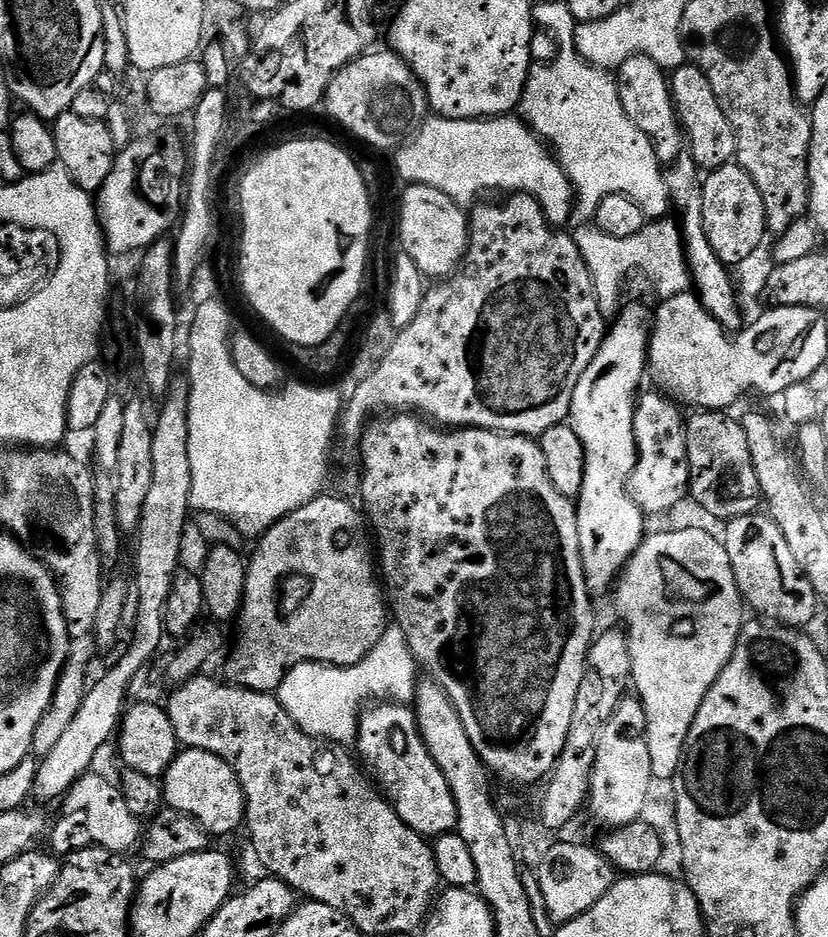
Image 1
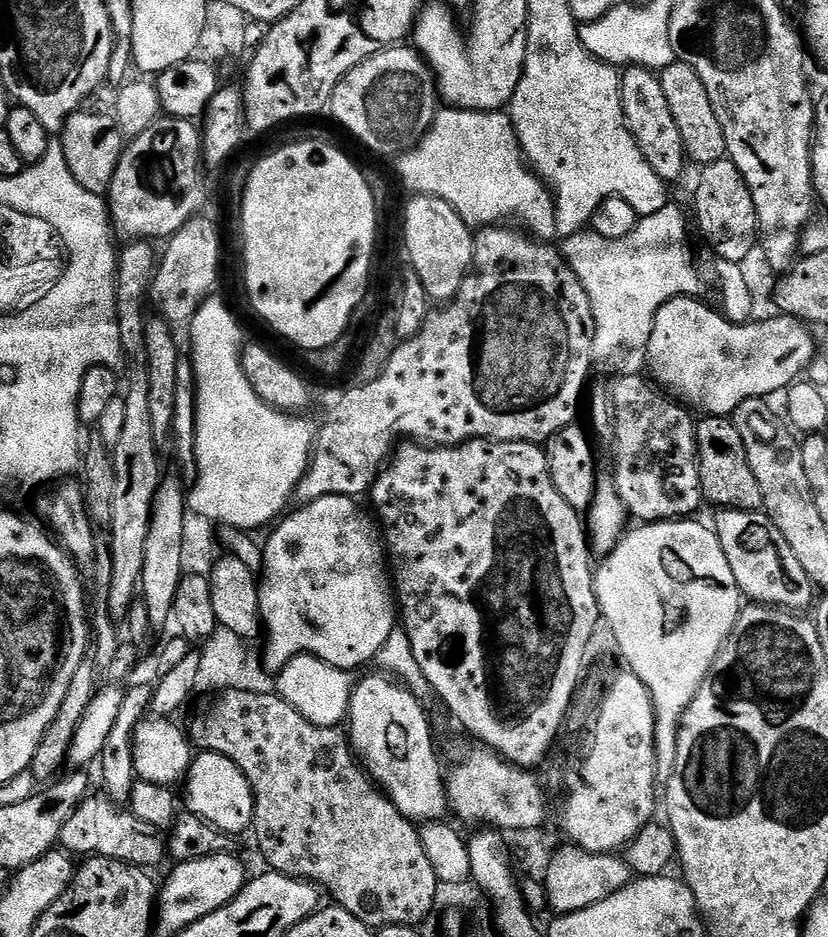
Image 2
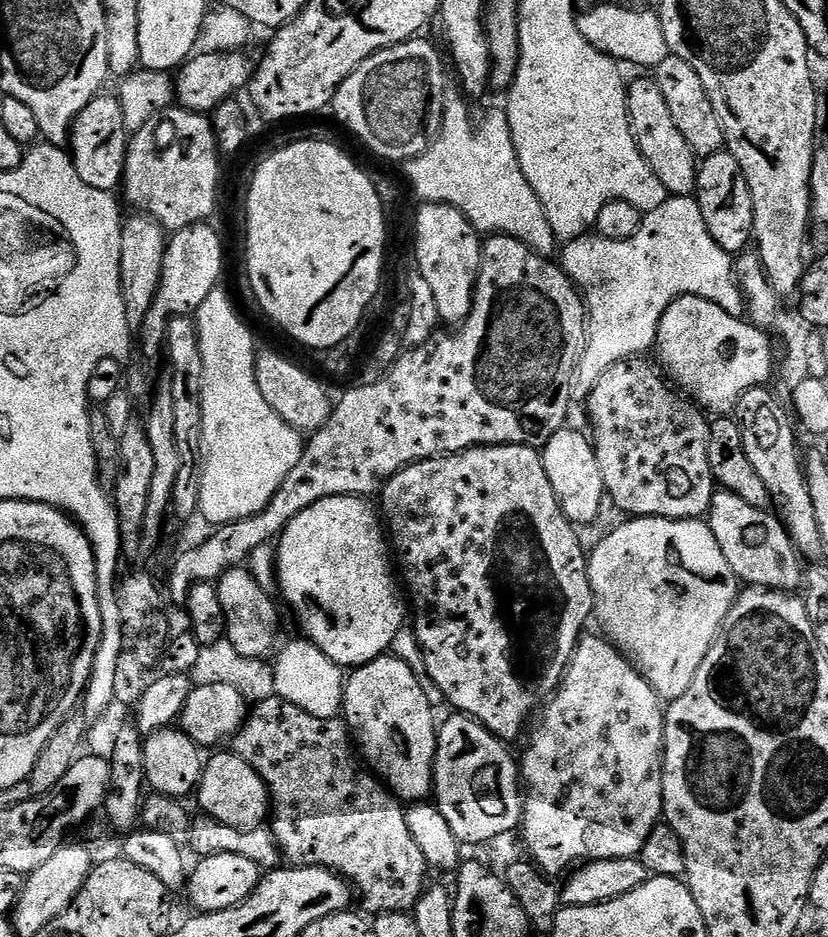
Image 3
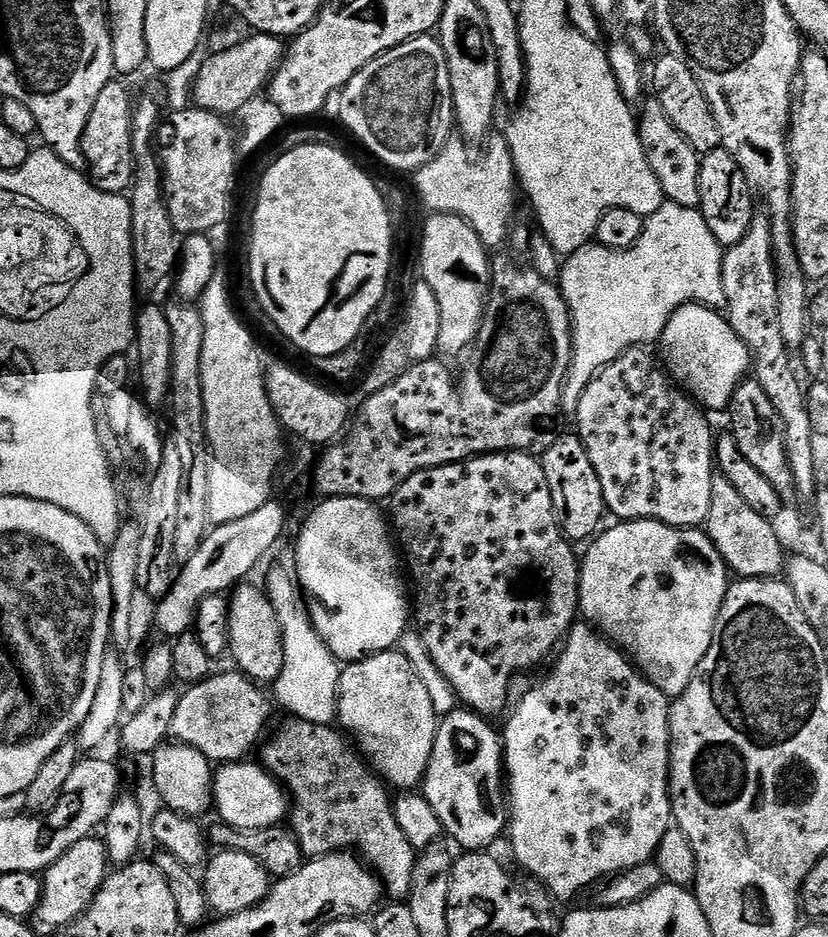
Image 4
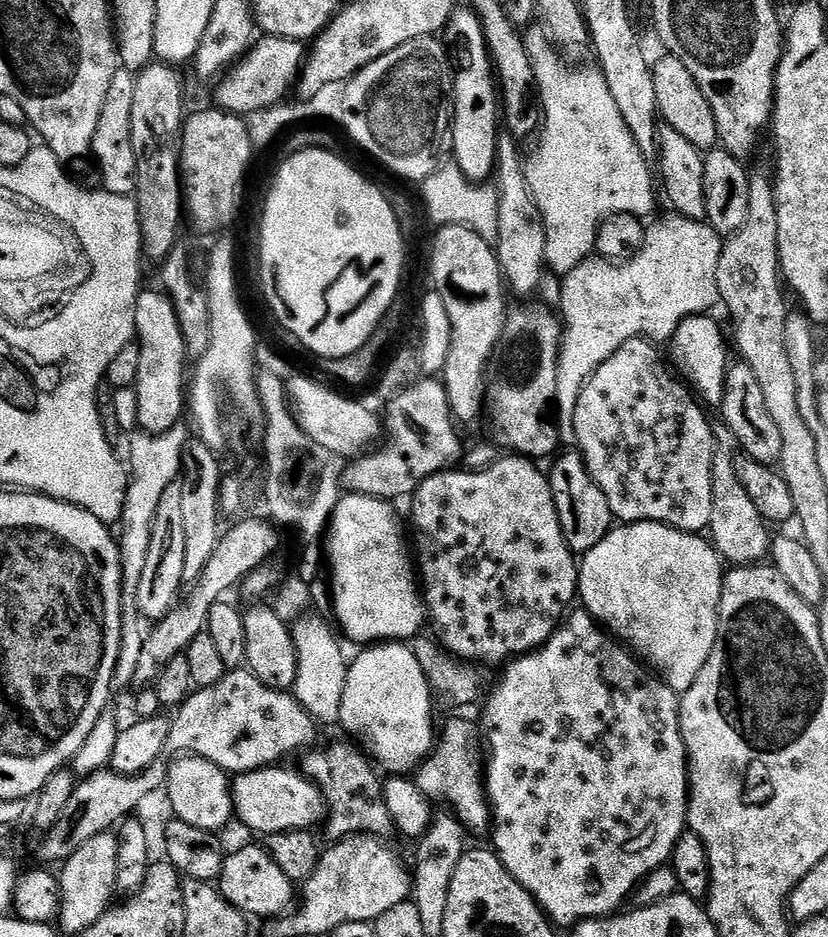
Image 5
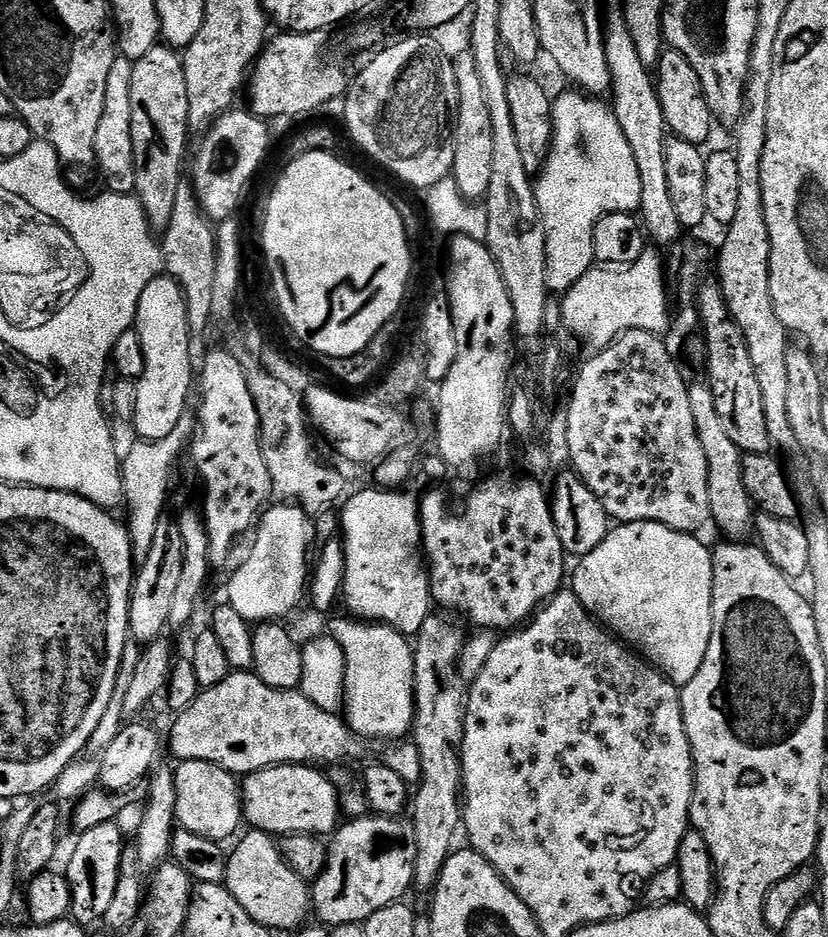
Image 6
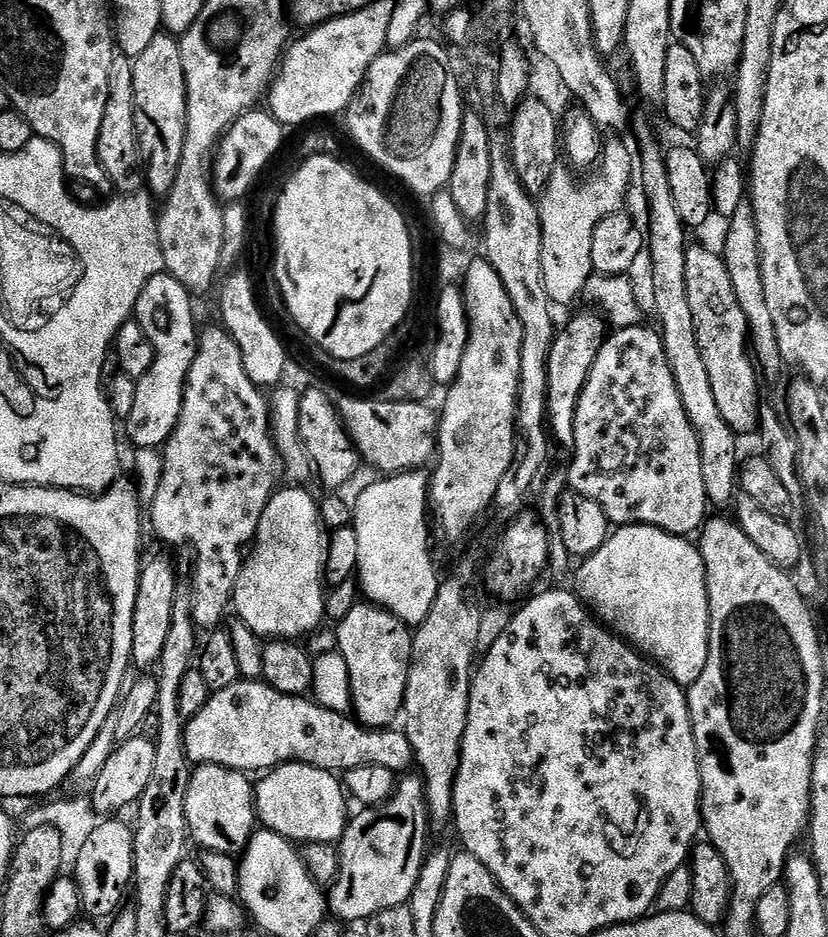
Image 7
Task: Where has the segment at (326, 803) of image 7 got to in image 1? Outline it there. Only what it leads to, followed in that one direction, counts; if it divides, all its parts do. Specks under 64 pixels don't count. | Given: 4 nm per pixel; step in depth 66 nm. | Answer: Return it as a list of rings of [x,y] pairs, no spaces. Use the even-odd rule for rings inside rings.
[[[184,748],[177,751],[174,762],[162,777],[164,804],[188,812],[213,837],[228,836],[236,827],[245,823],[244,795],[234,770],[222,758],[206,750]]]

